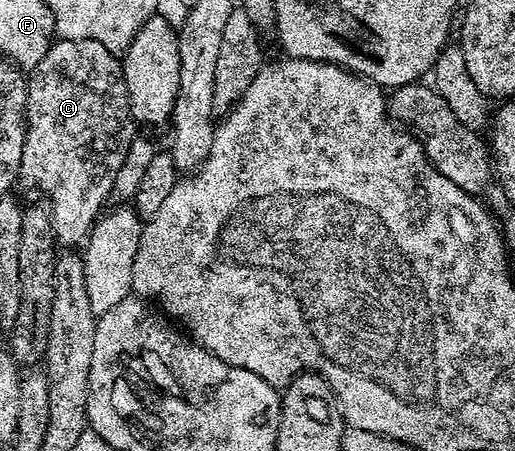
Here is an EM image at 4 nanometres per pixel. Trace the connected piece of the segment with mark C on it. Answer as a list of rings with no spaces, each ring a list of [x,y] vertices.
[[[58,39],[27,77],[25,129],[16,187],[37,188],[47,200],[53,197],[49,188],[97,188],[97,207],[102,211],[137,131],[120,59],[95,40]]]

